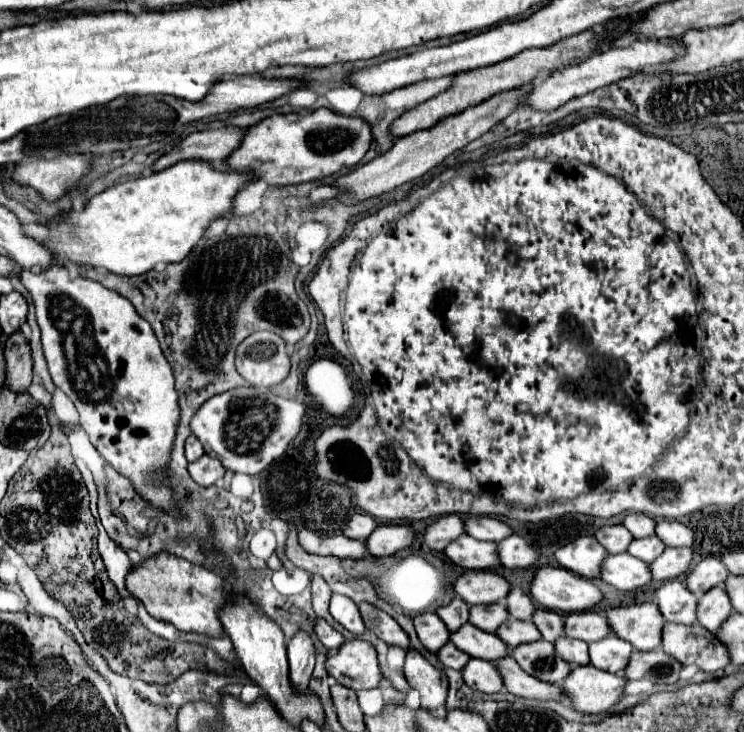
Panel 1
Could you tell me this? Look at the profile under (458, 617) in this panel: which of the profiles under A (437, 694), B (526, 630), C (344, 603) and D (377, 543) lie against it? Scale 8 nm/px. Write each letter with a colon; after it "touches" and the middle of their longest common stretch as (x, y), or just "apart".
A: apart
B: apart
C: apart
D: apart

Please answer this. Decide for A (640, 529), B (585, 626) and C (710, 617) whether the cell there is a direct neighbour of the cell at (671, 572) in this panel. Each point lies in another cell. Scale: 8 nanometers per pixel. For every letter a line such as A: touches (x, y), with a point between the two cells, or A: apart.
A: apart
B: apart
C: apart

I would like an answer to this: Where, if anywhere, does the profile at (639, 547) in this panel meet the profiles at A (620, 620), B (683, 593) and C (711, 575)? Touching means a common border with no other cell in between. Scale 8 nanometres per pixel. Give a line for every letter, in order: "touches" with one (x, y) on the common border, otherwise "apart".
A: apart
B: apart
C: apart

